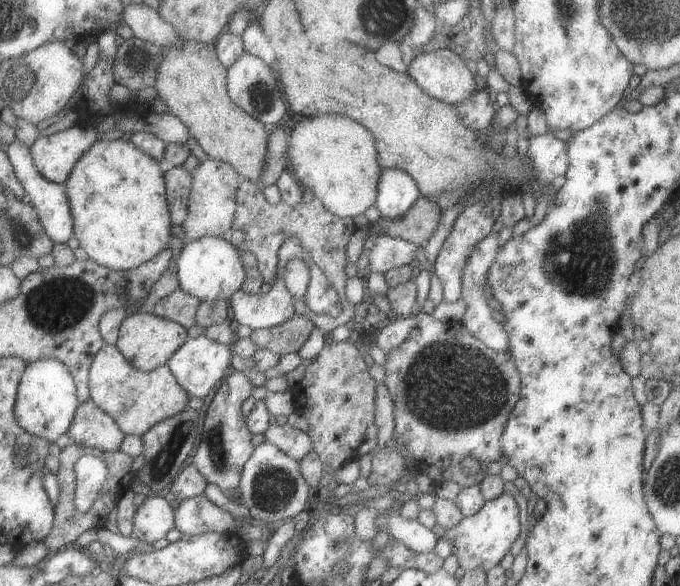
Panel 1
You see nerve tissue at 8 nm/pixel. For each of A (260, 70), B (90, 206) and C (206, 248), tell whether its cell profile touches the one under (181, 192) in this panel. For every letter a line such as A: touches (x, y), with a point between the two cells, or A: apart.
A: apart
B: touches (168, 197)
C: apart

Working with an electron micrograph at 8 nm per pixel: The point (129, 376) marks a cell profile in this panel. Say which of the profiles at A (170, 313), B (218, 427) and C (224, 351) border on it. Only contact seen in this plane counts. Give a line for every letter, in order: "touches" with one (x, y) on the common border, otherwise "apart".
A: apart
B: apart
C: touches (178, 380)

